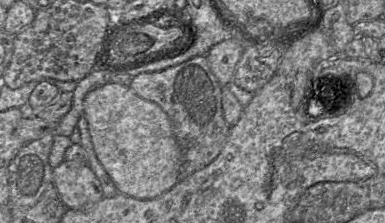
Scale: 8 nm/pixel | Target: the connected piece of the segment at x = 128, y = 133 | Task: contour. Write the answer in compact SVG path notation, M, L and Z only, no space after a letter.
M110 83L93 89L87 93L83 102L83 116L88 123L88 130L96 156L114 182L119 193L136 199L154 199L170 190L176 183L179 182L180 170L182 166L181 149L174 135L170 119L159 105L141 98L134 91L132 91L129 86Z

